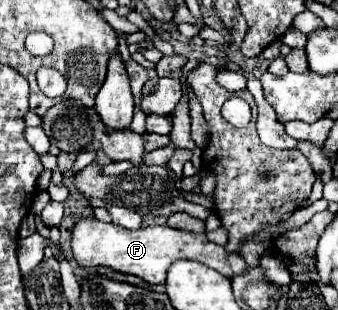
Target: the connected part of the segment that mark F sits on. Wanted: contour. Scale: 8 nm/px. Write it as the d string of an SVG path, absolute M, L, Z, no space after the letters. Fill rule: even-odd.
M81 218L71 230L71 250L77 264L83 268L105 266L115 272L139 276L147 284L163 284L167 268L181 258L203 262L227 278L233 278L247 270L245 260L237 252L227 252L223 246L209 242L205 234L185 232L171 226L147 226L139 230L127 230L123 226L99 222L95 218Z

